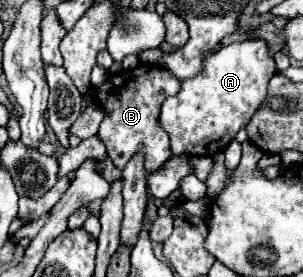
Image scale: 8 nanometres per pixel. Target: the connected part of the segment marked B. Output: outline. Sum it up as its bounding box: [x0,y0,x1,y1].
[94,64,180,170]

